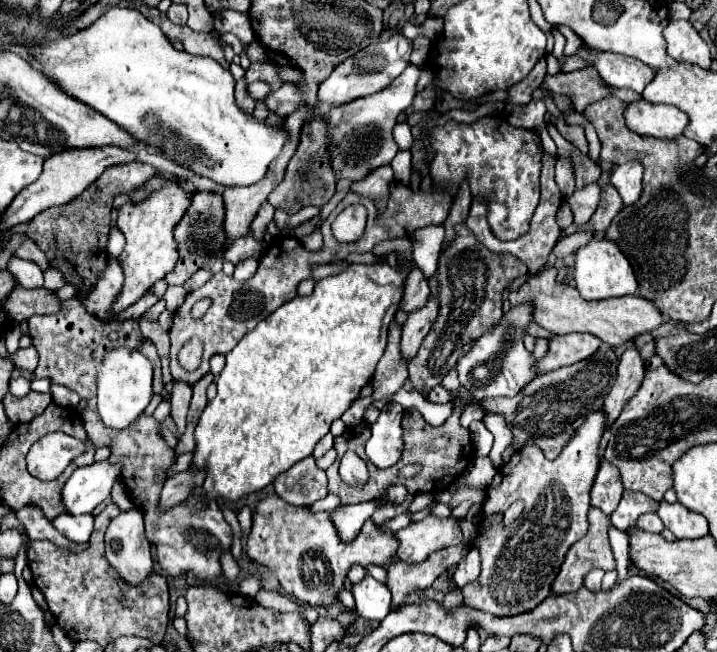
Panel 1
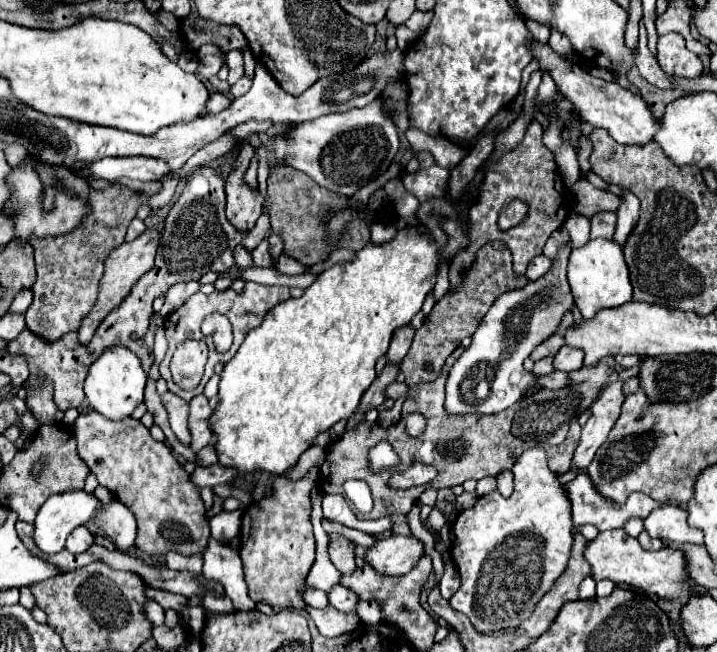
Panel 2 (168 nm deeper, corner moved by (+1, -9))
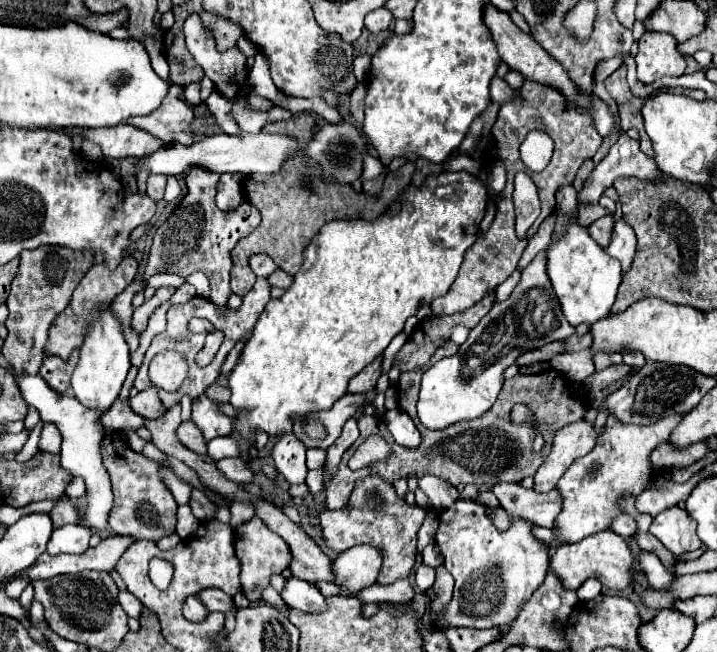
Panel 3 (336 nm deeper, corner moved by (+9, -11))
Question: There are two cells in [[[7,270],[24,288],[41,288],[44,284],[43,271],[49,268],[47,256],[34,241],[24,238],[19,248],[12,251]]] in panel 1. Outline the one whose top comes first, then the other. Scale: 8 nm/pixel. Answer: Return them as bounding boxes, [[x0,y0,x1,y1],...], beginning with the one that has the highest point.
[[11,238,49,271],[7,257,44,288]]

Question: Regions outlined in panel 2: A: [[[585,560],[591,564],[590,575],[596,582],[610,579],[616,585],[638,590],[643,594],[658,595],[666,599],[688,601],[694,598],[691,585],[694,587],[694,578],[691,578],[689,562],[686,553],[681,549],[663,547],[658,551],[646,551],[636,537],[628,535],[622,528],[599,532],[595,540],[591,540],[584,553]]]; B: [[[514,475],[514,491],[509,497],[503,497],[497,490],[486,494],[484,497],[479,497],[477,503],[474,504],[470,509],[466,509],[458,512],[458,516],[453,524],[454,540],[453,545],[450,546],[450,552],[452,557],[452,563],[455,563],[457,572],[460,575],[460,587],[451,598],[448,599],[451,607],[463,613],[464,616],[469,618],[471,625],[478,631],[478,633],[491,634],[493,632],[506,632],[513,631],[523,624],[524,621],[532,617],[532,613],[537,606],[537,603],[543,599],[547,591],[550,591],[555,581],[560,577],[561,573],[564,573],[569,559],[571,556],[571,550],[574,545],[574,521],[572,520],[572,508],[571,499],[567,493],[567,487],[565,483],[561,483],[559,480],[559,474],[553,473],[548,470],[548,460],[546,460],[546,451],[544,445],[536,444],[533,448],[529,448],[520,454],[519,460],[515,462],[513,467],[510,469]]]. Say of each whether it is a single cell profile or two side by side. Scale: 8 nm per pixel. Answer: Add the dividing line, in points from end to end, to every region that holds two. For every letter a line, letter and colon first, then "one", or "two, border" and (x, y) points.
A: one
B: one

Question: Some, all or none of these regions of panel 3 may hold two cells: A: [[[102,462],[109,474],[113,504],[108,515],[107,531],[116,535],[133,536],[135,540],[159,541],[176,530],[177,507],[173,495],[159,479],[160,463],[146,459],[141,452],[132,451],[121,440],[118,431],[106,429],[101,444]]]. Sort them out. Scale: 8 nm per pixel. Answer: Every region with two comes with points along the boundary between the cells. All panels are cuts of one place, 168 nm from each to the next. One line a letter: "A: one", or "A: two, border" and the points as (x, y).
A: one

